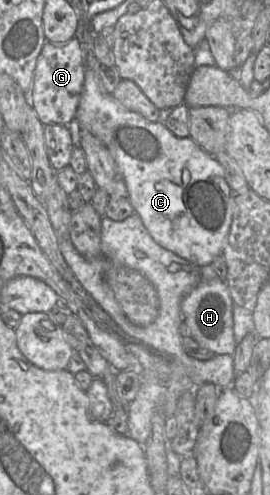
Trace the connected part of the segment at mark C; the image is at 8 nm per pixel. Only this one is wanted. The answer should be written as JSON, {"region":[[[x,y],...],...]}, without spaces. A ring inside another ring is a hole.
{"region":[[[91,47],[85,50],[85,79],[73,128],[81,127],[99,138],[109,149],[124,179],[128,199],[152,237],[162,248],[198,266],[212,264],[222,254],[235,209],[235,192],[231,189],[223,166],[191,137],[174,135],[161,122],[150,122],[126,109],[111,94],[105,93],[95,72],[97,58]]]}

